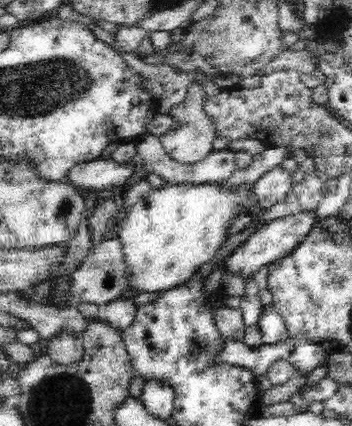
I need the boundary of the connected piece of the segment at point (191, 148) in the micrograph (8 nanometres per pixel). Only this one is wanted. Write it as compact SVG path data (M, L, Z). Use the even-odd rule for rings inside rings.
M193 84L189 86L187 97L175 105L169 116L176 119L179 124L177 129L169 129L167 133L160 136L163 150L169 154L169 157L179 160L179 163L194 164L205 159L213 149L213 142L218 137L213 116L208 115L207 108L204 107L209 99L209 95L201 89L201 85Z

